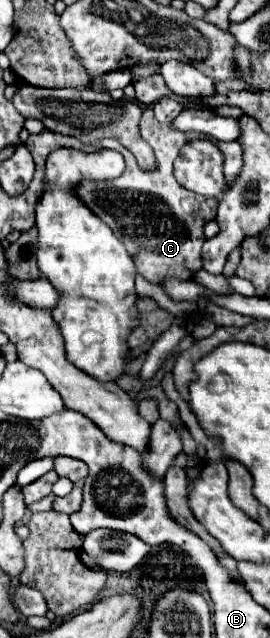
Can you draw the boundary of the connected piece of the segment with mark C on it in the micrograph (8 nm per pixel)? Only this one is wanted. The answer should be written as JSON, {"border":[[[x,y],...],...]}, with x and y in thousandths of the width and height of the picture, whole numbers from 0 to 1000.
{"border":[[[556,168],[533,171],[526,190],[519,190],[519,208],[556,224],[556,230],[578,240],[585,265],[563,271],[533,271],[511,259],[489,240],[459,234],[430,218],[378,218],[341,224],[341,237],[378,234],[422,234],[452,240],[467,252],[467,265],[444,277],[407,284],[319,284],[289,287],[274,296],[289,312],[348,334],[363,337],[415,365],[459,381],[474,397],[489,400],[511,428],[585,447],[622,434],[659,434],[667,440],[719,434],[748,422],[748,403],[741,390],[763,378],[756,371],[756,353],[770,346],[800,343],[800,309],[748,309],[711,306],[681,293],[659,290],[637,271],[637,255],[667,240],[667,230],[696,221],[741,215],[733,208],[681,208],[644,202],[630,193],[578,190]]]}

